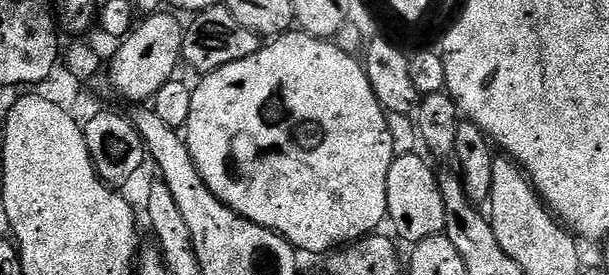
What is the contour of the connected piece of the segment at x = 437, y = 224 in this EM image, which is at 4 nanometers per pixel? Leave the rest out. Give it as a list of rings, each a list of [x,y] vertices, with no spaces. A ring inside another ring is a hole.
[[[420,154],[397,156],[390,166],[390,174],[386,178],[386,202],[388,203],[387,219],[392,220],[392,228],[404,240],[409,240],[409,245],[420,244],[426,238],[441,235],[446,222],[446,210],[442,206],[442,194],[438,190],[436,181],[437,173],[420,157]]]

